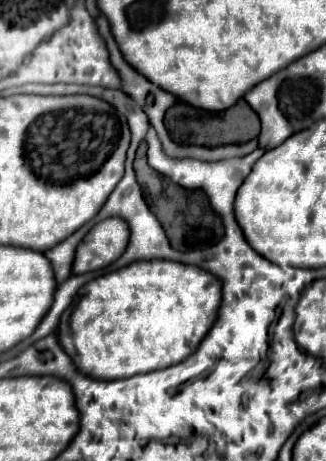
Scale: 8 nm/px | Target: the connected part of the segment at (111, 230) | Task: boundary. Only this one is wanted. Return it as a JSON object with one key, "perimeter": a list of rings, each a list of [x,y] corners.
{"perimeter":[[[109,217],[97,223],[77,247],[73,273],[87,273],[95,269],[103,269],[117,261],[127,247],[131,237],[129,225],[121,217]]]}

